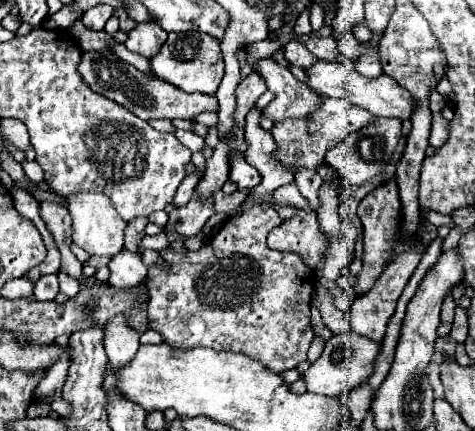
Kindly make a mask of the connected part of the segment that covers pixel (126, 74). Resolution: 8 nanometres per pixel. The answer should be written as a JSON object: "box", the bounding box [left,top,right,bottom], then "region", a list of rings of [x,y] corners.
{"box":[78,50,218,120],"region":[[[110,50],[82,52],[78,72],[84,78],[84,82],[96,94],[102,94],[102,96],[118,102],[120,106],[132,110],[132,114],[136,114],[142,120],[152,120],[152,118],[164,118],[164,120],[186,118],[186,120],[192,120],[196,114],[206,112],[206,110],[218,112],[218,102],[216,102],[214,96],[188,94],[188,92],[184,92],[184,90],[180,90],[176,86],[170,86],[168,82],[164,82],[164,80],[160,80],[156,76],[148,76],[148,74],[140,72],[138,68],[122,62]]]}

